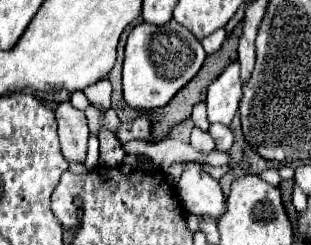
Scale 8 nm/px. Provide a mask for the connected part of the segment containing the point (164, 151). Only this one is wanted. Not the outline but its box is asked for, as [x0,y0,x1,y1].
[122,138,230,170]

